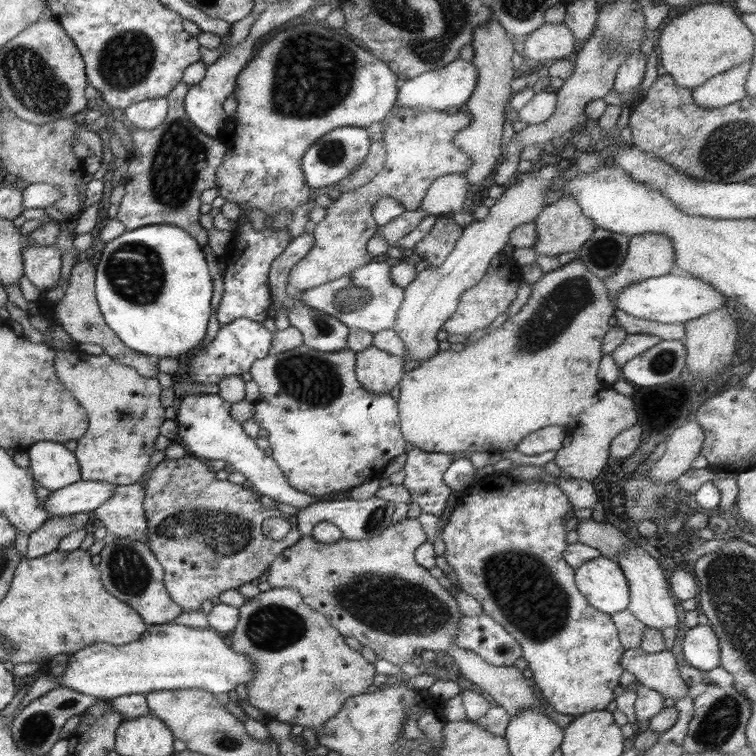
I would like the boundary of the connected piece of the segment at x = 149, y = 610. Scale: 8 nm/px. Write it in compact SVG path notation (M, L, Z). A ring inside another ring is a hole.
M108 535L99 556L97 568L100 571L101 585L109 594L133 608L145 625L171 623L182 613L165 590L162 567L146 543Z

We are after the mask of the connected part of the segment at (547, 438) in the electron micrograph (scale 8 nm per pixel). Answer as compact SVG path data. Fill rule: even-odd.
M546 426L524 436L517 444L516 450L521 454L526 454L526 456L559 450L565 437L563 426Z

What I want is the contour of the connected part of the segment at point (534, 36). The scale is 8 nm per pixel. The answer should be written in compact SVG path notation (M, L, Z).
M544 23L527 36L518 49L524 58L548 64L571 54L573 36L563 23Z

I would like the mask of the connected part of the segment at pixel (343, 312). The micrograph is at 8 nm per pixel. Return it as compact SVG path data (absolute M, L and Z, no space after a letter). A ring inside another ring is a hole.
M383 260L369 261L341 278L304 290L294 296L298 297L301 303L339 320L347 328L375 334L393 328L397 309L403 300L403 289L393 285L389 270L389 265Z

